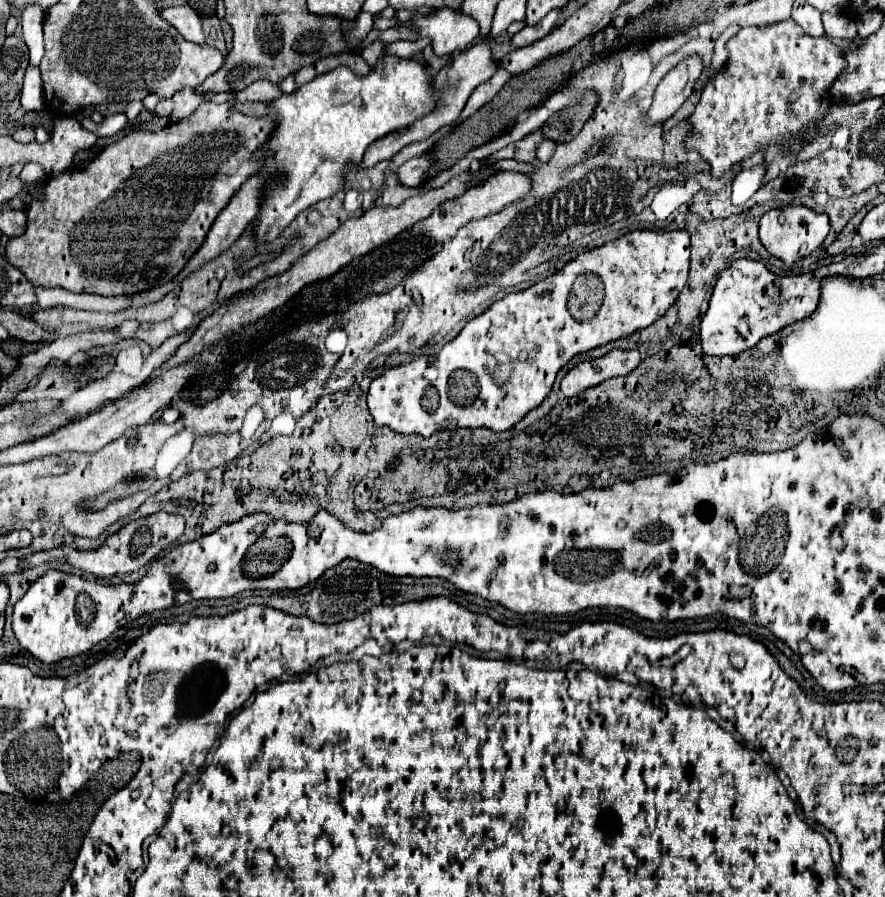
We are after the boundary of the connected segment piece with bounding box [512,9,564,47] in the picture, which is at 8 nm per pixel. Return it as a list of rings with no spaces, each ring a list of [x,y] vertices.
[[[564,9],[550,11],[540,23],[526,25],[518,35],[512,37],[512,45],[514,47],[526,47],[530,43],[536,43],[538,39],[544,39],[546,35],[550,35],[550,31],[554,31],[554,27],[558,27],[558,23],[562,19],[562,13],[564,13]]]

